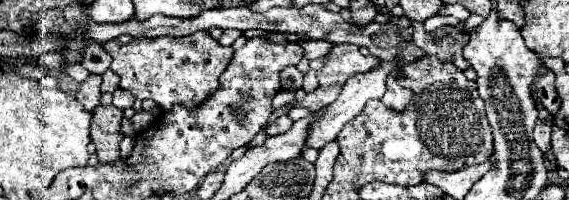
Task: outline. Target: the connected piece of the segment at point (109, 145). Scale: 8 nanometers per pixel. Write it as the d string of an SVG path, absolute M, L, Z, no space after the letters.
M97 106L91 120L91 140L97 148L97 158L101 164L113 164L119 158L123 110L115 106Z

